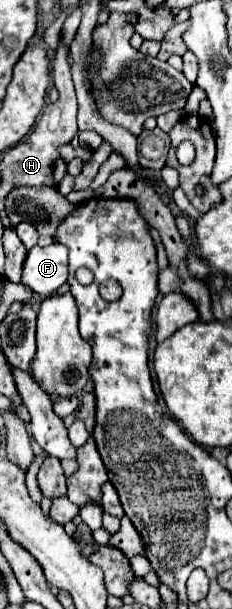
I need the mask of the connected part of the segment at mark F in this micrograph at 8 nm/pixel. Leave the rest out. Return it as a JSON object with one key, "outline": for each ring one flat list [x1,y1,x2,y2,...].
{"outline":[[54,242,46,248,34,246,22,270,22,284,48,298,68,280,68,248]]}

